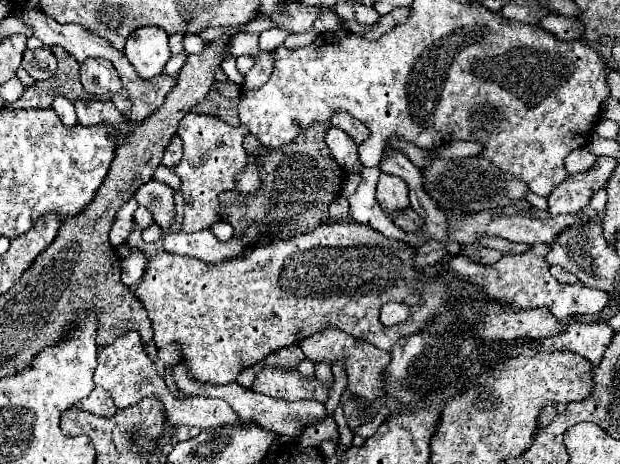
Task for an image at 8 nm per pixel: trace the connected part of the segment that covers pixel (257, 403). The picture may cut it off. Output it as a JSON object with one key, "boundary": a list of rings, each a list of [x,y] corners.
{"boundary":[[[181,362],[177,366],[173,366],[173,376],[175,376],[175,386],[183,392],[183,394],[193,394],[193,392],[203,392],[203,396],[211,396],[211,398],[221,398],[225,402],[229,402],[229,406],[239,414],[239,418],[243,422],[257,422],[261,424],[265,430],[273,430],[277,434],[285,434],[285,436],[299,436],[307,426],[321,422],[321,418],[325,418],[325,406],[321,402],[315,400],[301,400],[301,402],[285,402],[285,400],[275,400],[271,396],[265,394],[255,394],[251,390],[245,390],[243,386],[239,386],[237,382],[231,384],[223,384],[223,386],[215,386],[215,384],[205,384],[195,380],[187,366]]]}

